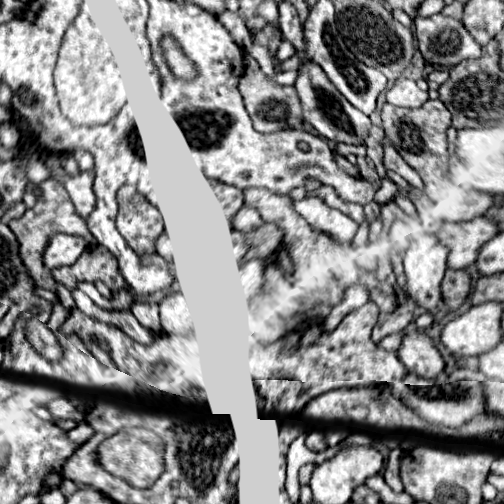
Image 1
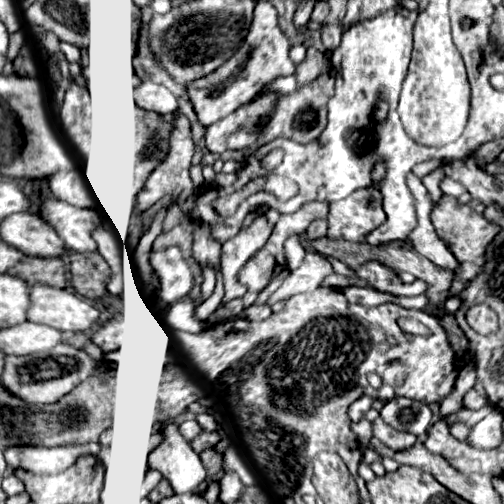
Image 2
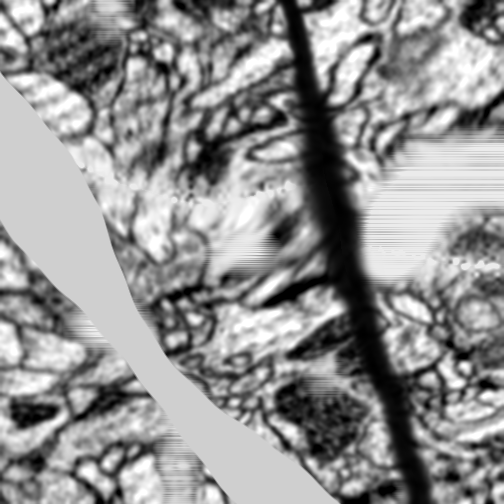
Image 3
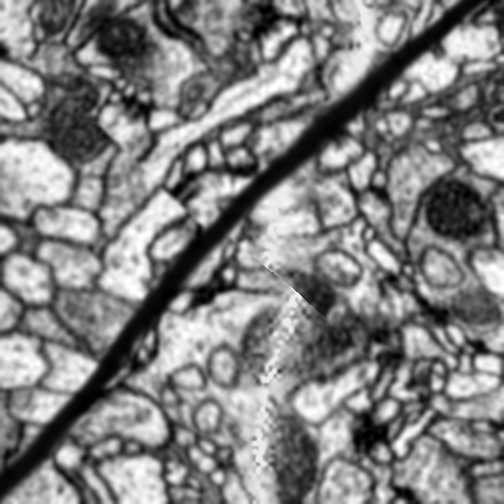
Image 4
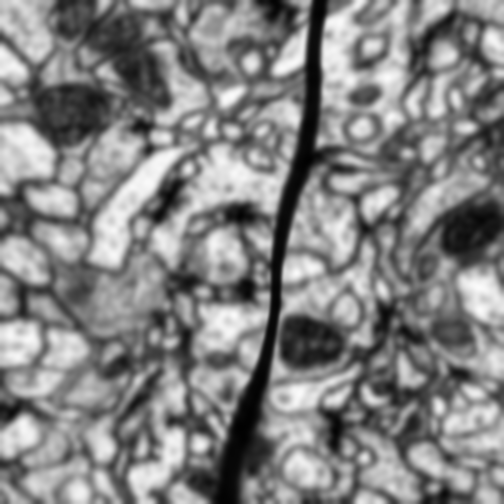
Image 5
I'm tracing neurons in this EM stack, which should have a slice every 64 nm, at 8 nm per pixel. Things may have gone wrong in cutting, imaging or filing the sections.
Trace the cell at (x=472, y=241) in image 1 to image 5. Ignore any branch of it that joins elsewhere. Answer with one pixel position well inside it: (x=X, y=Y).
(x=69, y=244)

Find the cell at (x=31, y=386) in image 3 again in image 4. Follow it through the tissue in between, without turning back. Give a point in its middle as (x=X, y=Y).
(x=36, y=406)

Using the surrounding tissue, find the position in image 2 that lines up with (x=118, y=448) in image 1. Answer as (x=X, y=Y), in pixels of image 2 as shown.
(x=342, y=479)

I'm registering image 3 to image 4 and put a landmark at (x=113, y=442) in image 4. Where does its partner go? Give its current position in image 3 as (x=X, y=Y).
(x=123, y=442)

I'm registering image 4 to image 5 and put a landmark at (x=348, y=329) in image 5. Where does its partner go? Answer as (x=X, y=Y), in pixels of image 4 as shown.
(x=335, y=284)

